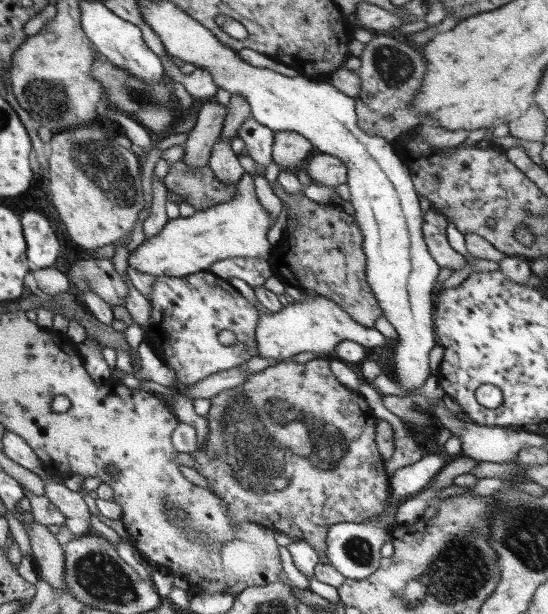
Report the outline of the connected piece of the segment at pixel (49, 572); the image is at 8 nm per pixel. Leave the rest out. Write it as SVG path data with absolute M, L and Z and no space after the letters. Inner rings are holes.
M35 522L32 525L22 523L28 533L32 554L38 575L50 586L69 594L65 575L65 552L58 543L56 535L48 531L47 526Z

